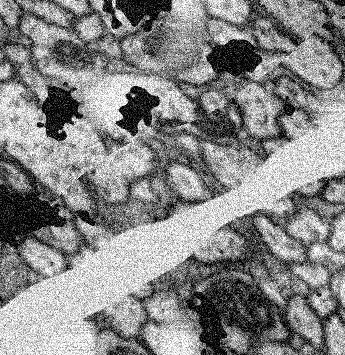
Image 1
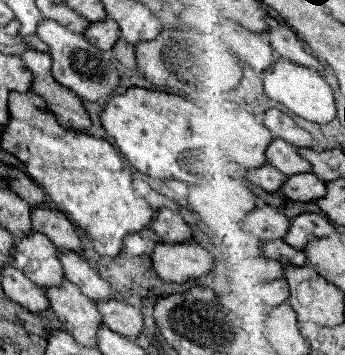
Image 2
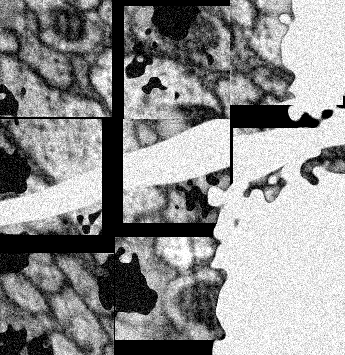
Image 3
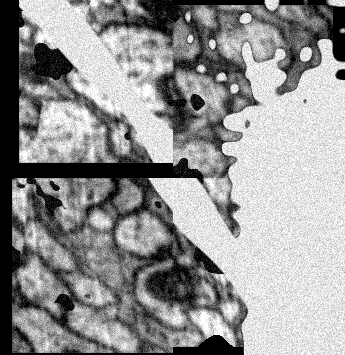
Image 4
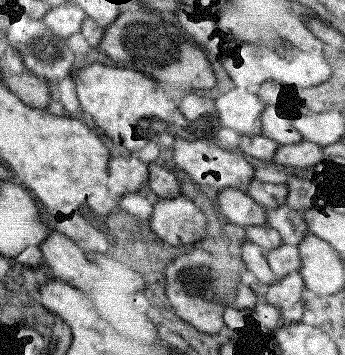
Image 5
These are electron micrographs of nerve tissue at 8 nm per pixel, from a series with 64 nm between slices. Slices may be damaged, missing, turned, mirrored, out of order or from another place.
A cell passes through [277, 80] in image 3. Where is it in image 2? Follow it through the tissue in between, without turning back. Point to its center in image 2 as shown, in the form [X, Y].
[281, 125]

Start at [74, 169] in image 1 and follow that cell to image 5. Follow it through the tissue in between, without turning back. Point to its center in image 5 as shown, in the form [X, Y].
[60, 159]

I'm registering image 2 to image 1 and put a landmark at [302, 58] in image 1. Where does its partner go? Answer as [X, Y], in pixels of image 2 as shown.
[302, 96]

